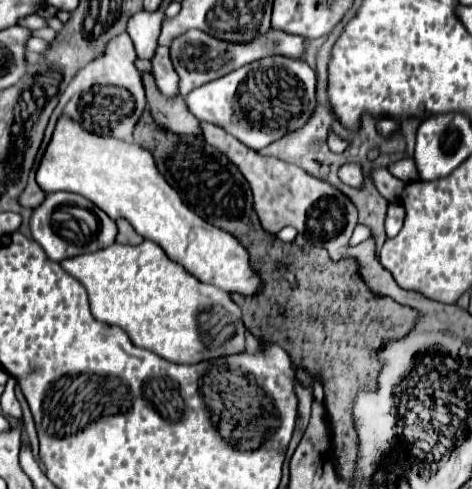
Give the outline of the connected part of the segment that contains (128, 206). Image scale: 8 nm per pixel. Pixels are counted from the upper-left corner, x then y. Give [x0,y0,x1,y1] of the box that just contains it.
[35,115,261,295]

